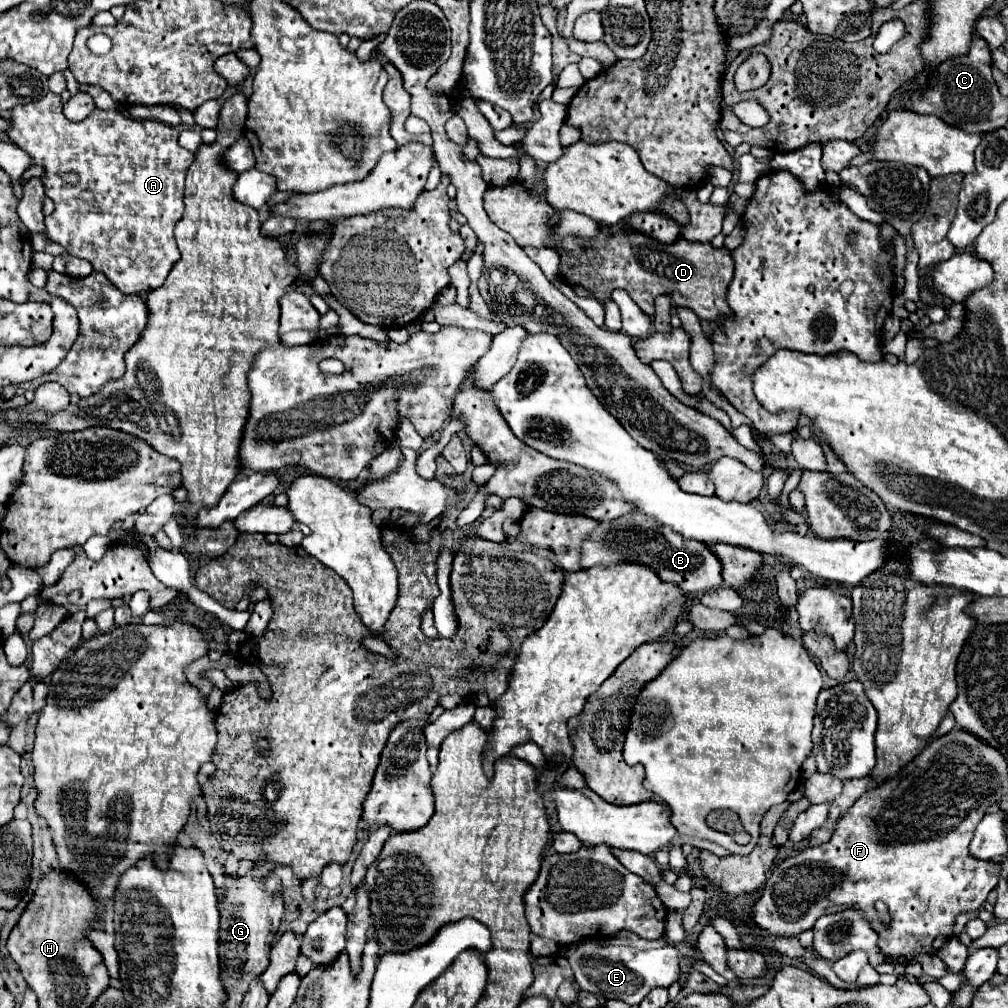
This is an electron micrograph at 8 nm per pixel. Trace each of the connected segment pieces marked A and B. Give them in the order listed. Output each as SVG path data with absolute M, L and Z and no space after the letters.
M48 93L40 101L32 101L32 103L24 105L24 107L14 107L12 115L10 115L10 121L12 121L12 127L8 129L8 137L12 139L12 143L18 145L20 149L24 149L26 153L30 153L34 163L44 165L44 169L46 169L46 175L42 177L44 189L46 189L46 195L56 205L54 213L48 215L46 221L44 221L46 223L46 235L54 243L62 245L70 255L86 259L86 261L92 263L92 267L96 271L106 273L110 283L116 285L122 293L128 293L128 295L130 293L144 293L144 291L152 291L152 289L160 287L164 283L164 279L168 277L168 271L172 269L172 263L176 259L180 259L180 251L178 251L176 241L174 241L174 225L184 213L184 201L182 201L182 197L184 197L184 175L194 161L194 153L190 153L188 149L178 145L178 129L174 129L170 125L164 125L160 121L154 121L154 119L144 119L144 121L136 119L134 121L134 119L126 119L120 111L102 111L102 109L92 111L92 115L88 115L88 119L76 123L76 121L66 119L66 115L62 111L60 97L52 95L52 93Z
M622 515L612 521L602 521L592 535L586 537L582 543L582 561L580 565L584 569L592 565L612 565L618 559L628 561L640 561L644 565L650 565L660 579L672 581L680 585L680 589L688 593L704 593L722 587L722 561L710 551L706 543L684 539L682 535L676 535L670 527L660 527L654 519L648 519L644 515Z

